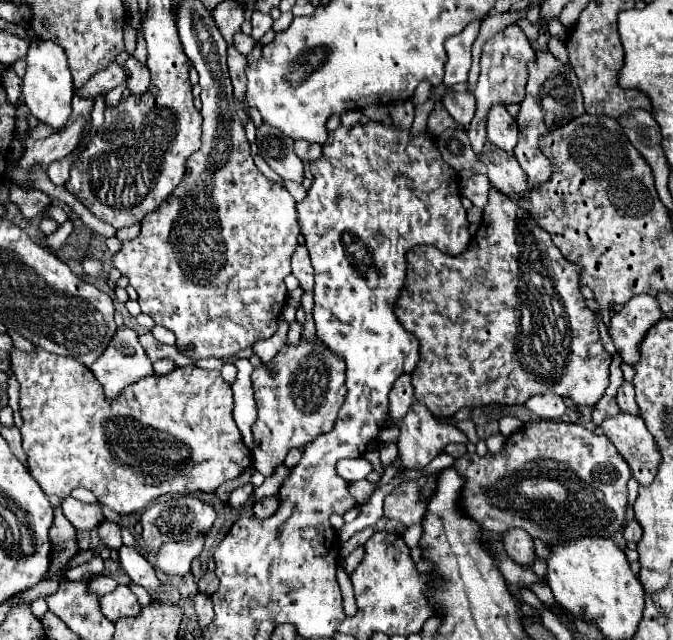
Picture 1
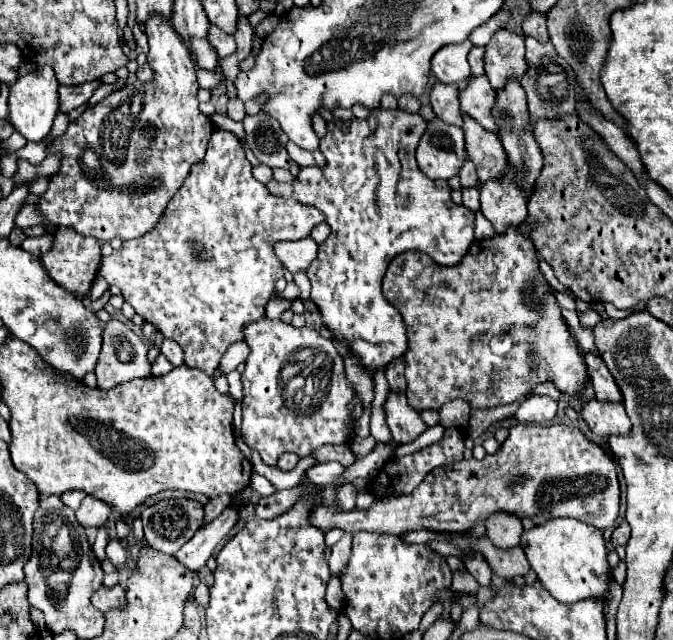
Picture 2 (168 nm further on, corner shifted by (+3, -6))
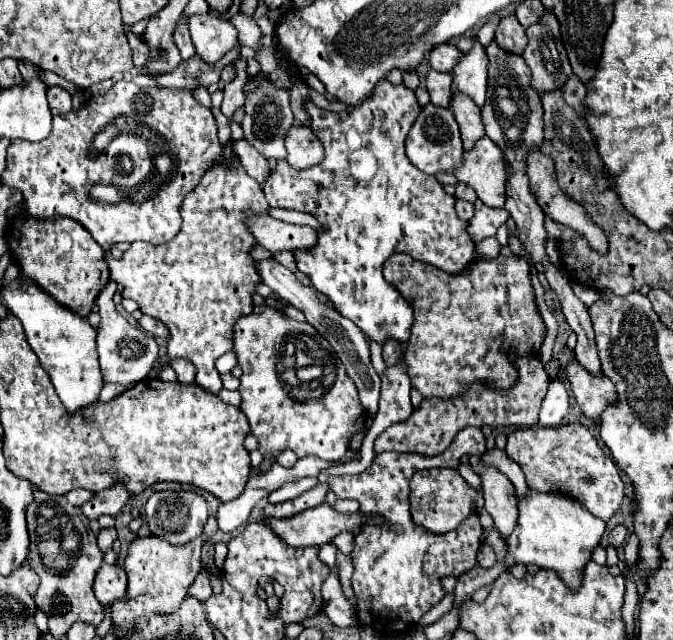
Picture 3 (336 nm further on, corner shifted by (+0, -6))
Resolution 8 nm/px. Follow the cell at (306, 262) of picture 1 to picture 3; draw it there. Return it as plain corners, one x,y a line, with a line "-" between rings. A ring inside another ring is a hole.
251,216
251,234
257,244
267,248
271,254
281,250
311,248
317,242
317,232
311,226
295,226
271,216

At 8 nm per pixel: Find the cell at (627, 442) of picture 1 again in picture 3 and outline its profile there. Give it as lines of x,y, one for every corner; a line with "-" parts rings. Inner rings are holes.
571,360
567,364
567,378
571,384
571,390
587,418
599,420
599,412
607,404
615,402
615,386
607,376
595,376
587,372
577,360

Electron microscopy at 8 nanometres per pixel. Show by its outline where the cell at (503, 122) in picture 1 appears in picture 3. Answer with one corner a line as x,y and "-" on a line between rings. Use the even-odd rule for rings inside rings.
475,40
473,48
467,54
463,54
463,60
455,64
451,74
455,88
471,96
477,106
483,106
487,92
487,54
479,40

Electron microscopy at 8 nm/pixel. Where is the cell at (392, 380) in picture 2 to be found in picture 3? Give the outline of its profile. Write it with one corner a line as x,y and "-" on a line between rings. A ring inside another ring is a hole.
385,340
383,342
383,360
385,360
387,366
397,364
401,354
403,354
403,348
401,348
401,344
397,340

